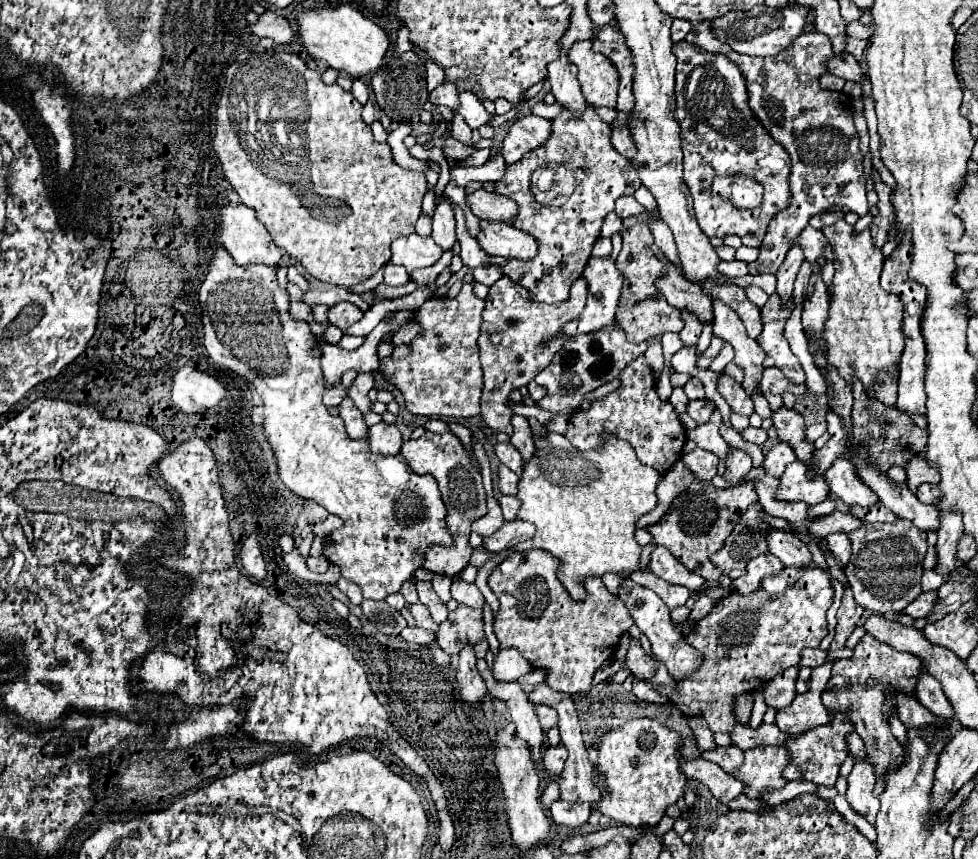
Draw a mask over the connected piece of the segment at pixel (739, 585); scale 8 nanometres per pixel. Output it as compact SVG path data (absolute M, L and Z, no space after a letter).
M770 552L760 554L746 564L744 576L740 576L738 580L732 580L732 590L738 594L748 594L760 586L764 576L778 574L782 568L784 568L784 564L774 554L770 554Z

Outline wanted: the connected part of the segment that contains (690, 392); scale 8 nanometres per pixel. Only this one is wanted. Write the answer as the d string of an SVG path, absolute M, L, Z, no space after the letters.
M692 378L692 380L684 386L684 392L686 392L686 396L688 396L690 400L696 400L696 398L702 398L702 396L704 396L704 386L702 386L702 382L700 382L698 378Z

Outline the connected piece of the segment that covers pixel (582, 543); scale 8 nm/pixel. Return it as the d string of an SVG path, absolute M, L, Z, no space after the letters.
M532 432L532 440L536 454L522 466L516 494L522 506L516 518L532 522L536 534L532 540L492 554L482 570L492 570L510 552L542 548L560 560L556 576L572 600L584 598L582 580L588 574L602 576L606 572L638 570L642 548L634 540L634 522L656 506L654 492L662 476L654 468L640 464L634 448L614 434L602 434L602 440L606 440L604 446L584 452L576 452L576 448L560 434L536 436Z

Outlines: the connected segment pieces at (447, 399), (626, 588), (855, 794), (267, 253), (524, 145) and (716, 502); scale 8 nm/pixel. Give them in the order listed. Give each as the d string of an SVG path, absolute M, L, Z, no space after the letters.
M464 284L460 294L452 298L428 298L416 314L412 316L422 332L410 342L410 354L404 360L384 358L380 362L380 374L394 384L406 402L406 410L416 416L450 416L450 418L472 418L480 414L480 386L482 386L482 368L476 350L476 338L480 334L480 314L484 310L484 300L480 300L472 284Z
M626 578L620 584L618 598L630 610L630 616L632 616L634 624L640 628L640 632L648 636L654 656L666 664L672 678L680 680L684 674L692 674L692 670L696 670L696 666L700 666L700 654L696 654L696 650L692 650L692 646L688 646L684 642L684 634L680 630L676 630L676 626L672 624L670 610L658 594L654 594L652 590L644 588L644 586L636 586L630 578Z
M868 758L856 760L854 770L848 778L846 800L852 806L852 810L862 814L870 824L874 824L876 814L880 810L880 800L872 794L874 784L876 784L876 776L872 770L872 762L868 762Z
M226 204L220 208L220 244L228 250L228 254L234 258L236 264L266 264L266 266L278 266L282 258L282 250L274 244L272 236L264 228L264 224L256 218L256 212L244 204Z
M534 114L518 118L510 126L510 132L502 142L502 156L506 164L518 162L528 150L534 150L536 146L540 146L540 142L548 138L548 132L550 132L550 120L546 118L540 118Z
M694 480L686 492L670 502L670 510L664 514L662 520L652 524L648 532L652 534L656 544L666 546L688 570L700 574L704 580L718 580L722 574L708 562L708 556L720 550L738 518L754 502L756 490L752 490L752 486L748 484L720 490L708 480Z

